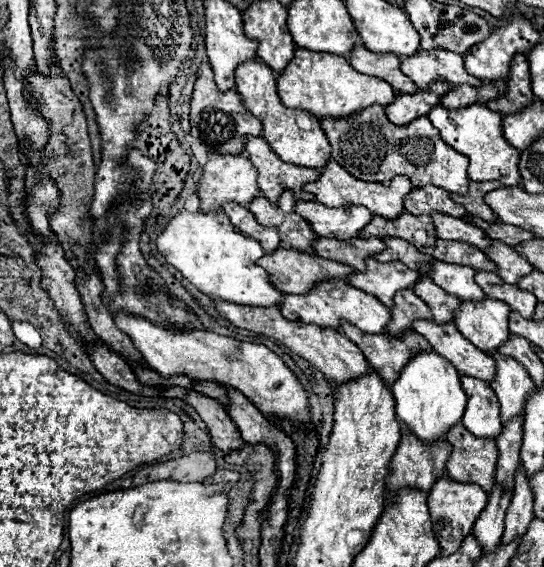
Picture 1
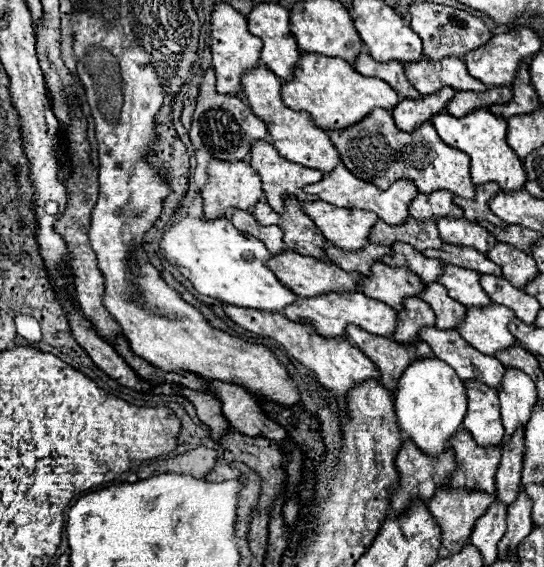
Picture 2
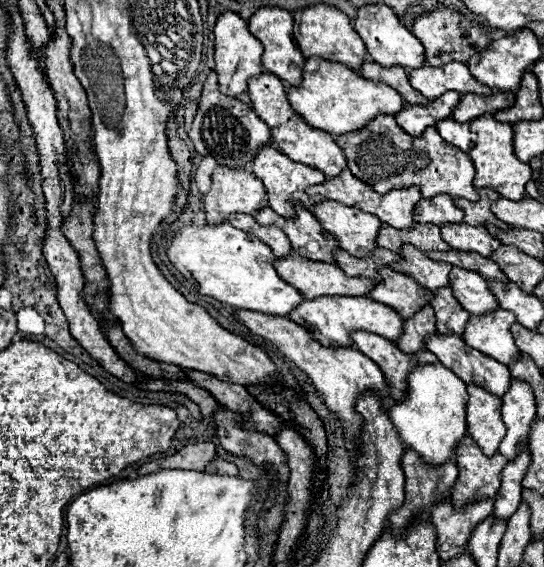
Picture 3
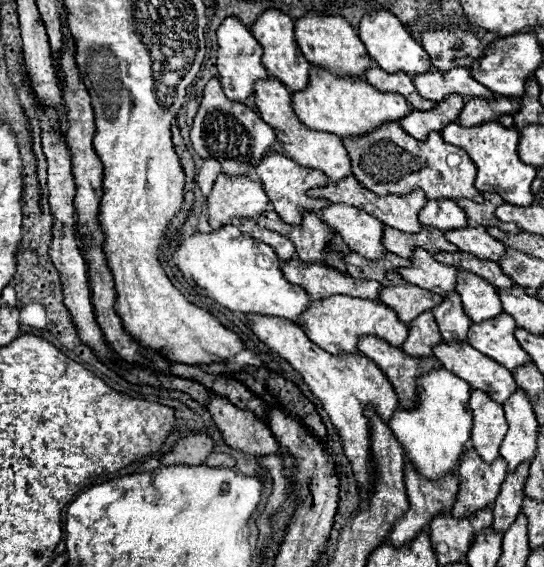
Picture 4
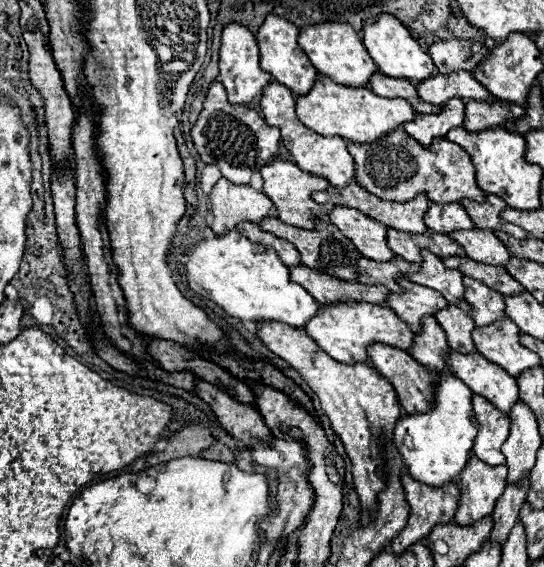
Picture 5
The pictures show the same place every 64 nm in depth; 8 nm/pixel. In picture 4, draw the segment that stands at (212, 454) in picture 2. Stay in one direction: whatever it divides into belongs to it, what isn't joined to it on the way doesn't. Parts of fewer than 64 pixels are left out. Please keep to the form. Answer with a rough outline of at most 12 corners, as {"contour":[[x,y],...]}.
{"contour":[[186,434],[160,462],[200,464],[212,452],[208,434]]}

